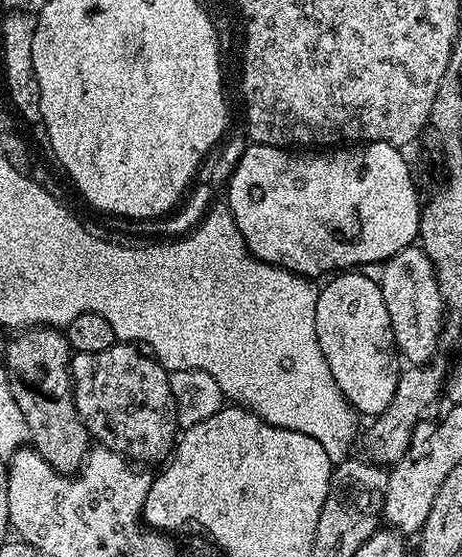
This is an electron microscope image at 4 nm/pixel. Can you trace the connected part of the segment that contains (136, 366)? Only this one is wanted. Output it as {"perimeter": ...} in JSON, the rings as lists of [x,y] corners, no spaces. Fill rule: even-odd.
{"perimeter":[[[116,341],[109,349],[101,349],[101,353],[74,352],[70,370],[74,382],[76,409],[90,438],[96,444],[107,447],[139,465],[159,462],[162,464],[174,452],[177,436],[181,431],[177,405],[170,388],[169,372],[159,364],[154,354],[140,349],[136,344]]]}

